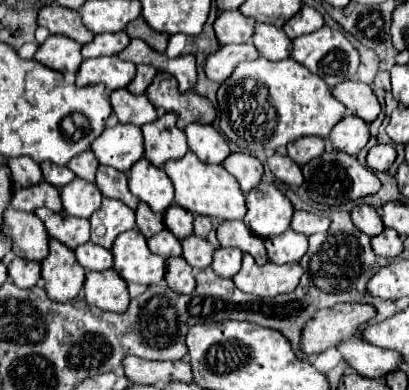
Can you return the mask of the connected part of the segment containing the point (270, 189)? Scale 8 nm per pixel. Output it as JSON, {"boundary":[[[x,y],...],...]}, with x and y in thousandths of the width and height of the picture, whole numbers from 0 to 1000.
{"boundary":[[[633,467],[604,497],[604,549],[594,569],[619,600],[638,610],[677,605],[707,585],[711,559],[716,528],[672,472]]]}

